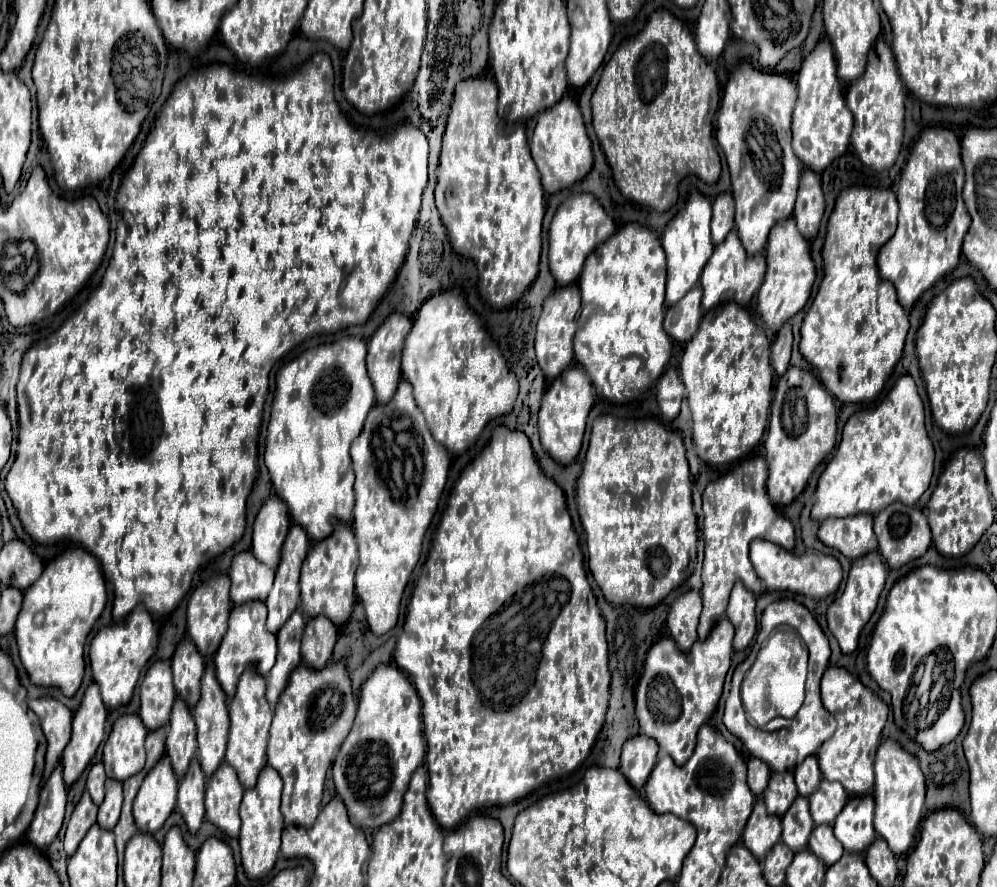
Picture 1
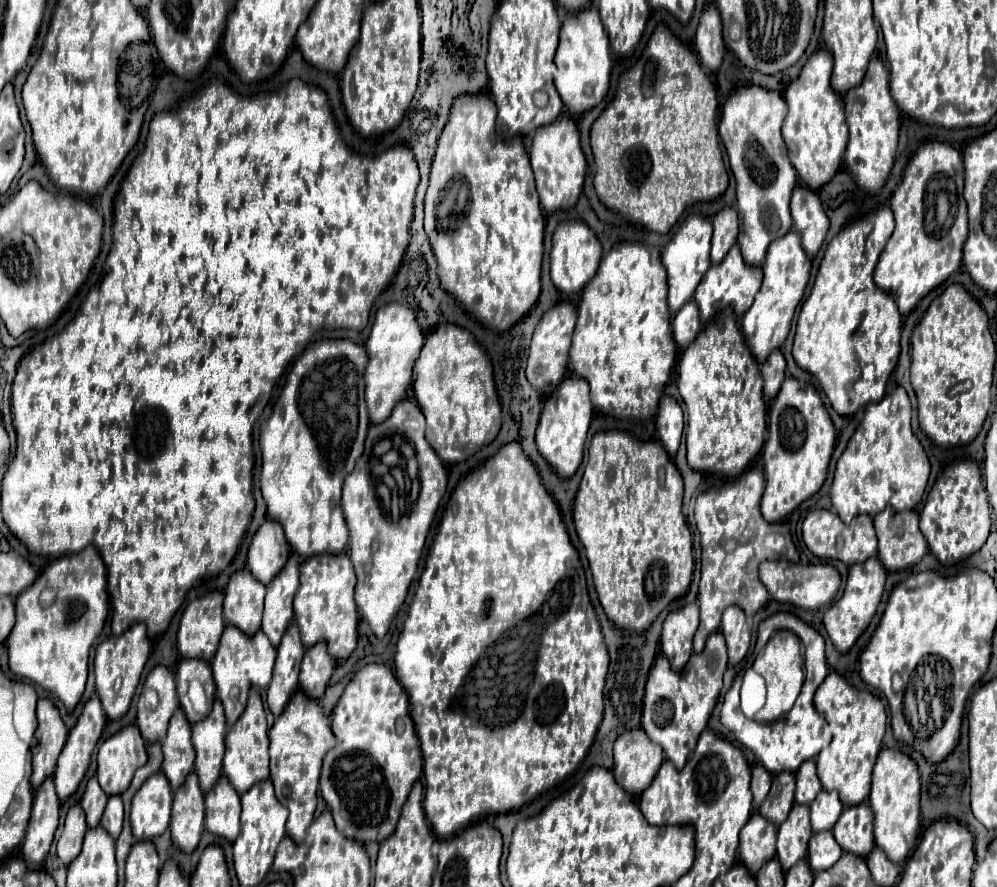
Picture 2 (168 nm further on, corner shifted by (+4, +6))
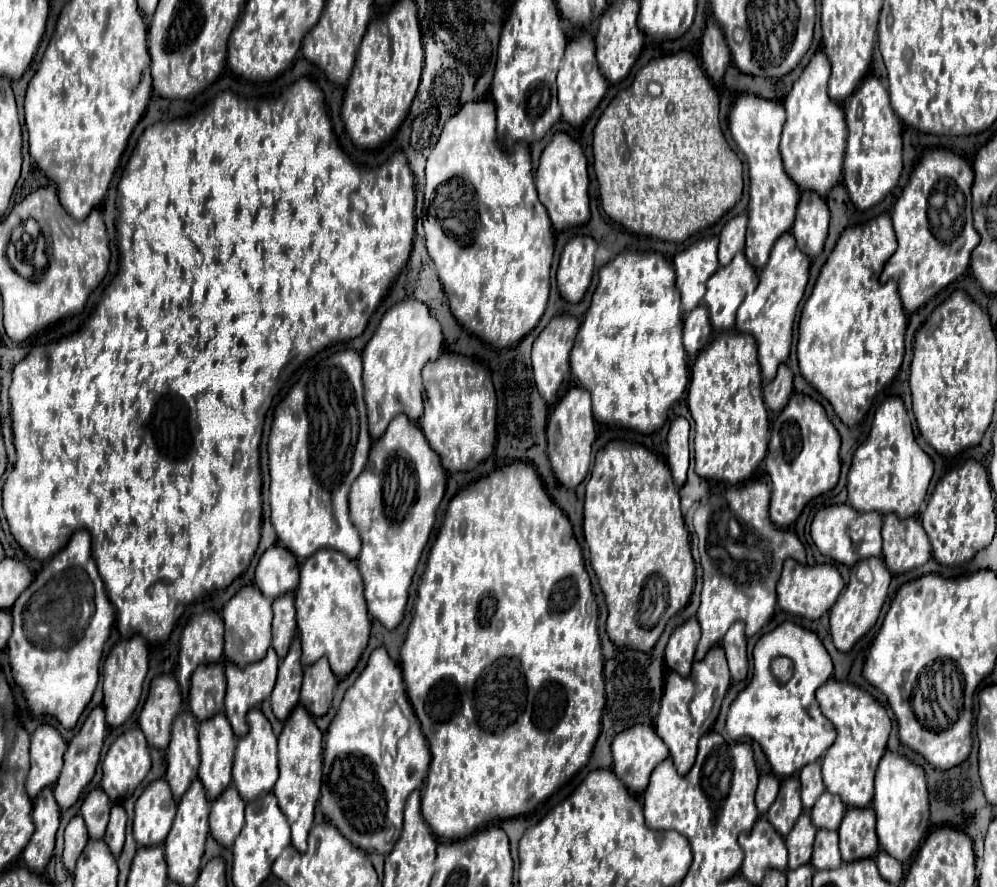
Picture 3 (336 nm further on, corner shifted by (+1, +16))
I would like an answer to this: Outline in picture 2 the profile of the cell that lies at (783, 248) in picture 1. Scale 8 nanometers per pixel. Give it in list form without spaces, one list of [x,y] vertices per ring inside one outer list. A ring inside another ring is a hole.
[[[790,230],[782,238],[774,240],[770,244],[768,252],[766,252],[766,258],[764,258],[764,264],[762,264],[762,272],[764,272],[762,288],[756,294],[754,304],[742,316],[742,324],[740,324],[752,354],[760,362],[766,360],[768,354],[774,348],[780,348],[784,344],[784,340],[786,340],[786,336],[790,332],[790,322],[792,322],[794,310],[796,310],[798,302],[804,296],[806,284],[808,284],[808,278],[810,278],[810,258],[802,250],[800,234]]]

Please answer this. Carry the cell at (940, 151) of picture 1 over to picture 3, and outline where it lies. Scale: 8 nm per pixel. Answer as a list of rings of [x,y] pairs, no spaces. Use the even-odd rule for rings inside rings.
[[[933,148],[927,150],[925,156],[919,160],[919,164],[909,176],[907,186],[903,188],[893,206],[891,220],[899,248],[887,260],[881,274],[881,282],[893,280],[897,284],[901,304],[909,314],[917,312],[935,294],[939,294],[943,288],[947,288],[951,282],[955,282],[959,276],[967,272],[971,252],[975,244],[979,244],[979,234],[973,228],[971,214],[971,184],[973,172],[961,156],[949,150]],[[947,182],[957,186],[957,190],[961,192],[961,200],[947,198],[945,206],[941,208],[941,216],[937,218],[929,212],[929,196],[939,184]]]

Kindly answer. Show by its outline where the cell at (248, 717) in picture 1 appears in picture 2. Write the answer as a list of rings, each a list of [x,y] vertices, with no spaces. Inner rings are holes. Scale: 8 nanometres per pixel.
[[[250,690],[248,704],[242,716],[232,724],[230,732],[226,734],[226,754],[224,754],[224,774],[232,782],[238,794],[244,794],[250,786],[270,776],[268,770],[268,726],[266,726],[266,712],[260,700],[258,690]]]

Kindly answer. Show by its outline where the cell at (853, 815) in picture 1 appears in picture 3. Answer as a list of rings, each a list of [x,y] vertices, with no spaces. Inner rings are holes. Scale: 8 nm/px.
[[[871,806],[849,808],[837,832],[843,862],[873,858],[879,850],[875,834],[875,810]]]

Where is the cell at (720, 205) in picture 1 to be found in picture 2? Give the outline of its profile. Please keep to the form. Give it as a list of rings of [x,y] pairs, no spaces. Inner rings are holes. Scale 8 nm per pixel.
[[[726,206],[722,208],[714,218],[712,218],[712,262],[718,264],[722,262],[722,258],[728,254],[730,246],[736,242],[738,236],[738,216],[734,206]]]

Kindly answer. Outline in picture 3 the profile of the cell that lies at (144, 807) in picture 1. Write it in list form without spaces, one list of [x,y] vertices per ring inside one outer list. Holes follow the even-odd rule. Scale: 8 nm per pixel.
[[[159,778],[145,788],[135,804],[133,834],[139,846],[159,846],[173,824],[177,802],[171,796],[169,784]]]

